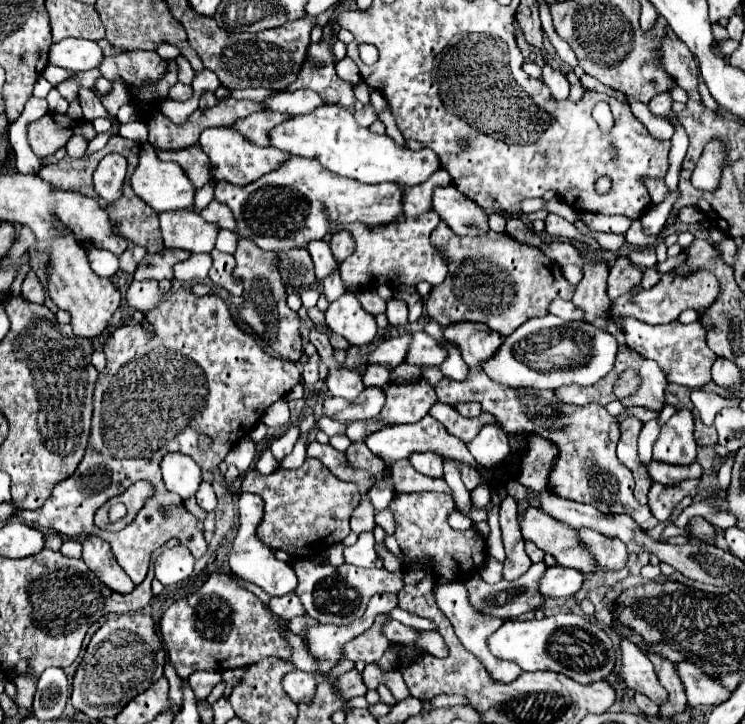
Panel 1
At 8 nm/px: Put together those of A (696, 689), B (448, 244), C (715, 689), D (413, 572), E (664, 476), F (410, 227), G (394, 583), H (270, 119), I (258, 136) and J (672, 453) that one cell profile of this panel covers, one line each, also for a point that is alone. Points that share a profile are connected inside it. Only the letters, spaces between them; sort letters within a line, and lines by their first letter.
A C
B
D
E
F
G
H I
J

